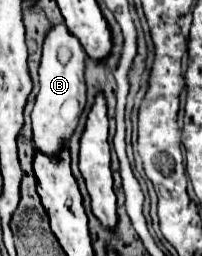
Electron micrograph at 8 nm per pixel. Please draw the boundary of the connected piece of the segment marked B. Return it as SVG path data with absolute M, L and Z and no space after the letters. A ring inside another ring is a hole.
M65 22L53 24L43 40L43 50L41 50L41 64L39 64L39 92L35 94L35 106L31 112L31 122L33 122L33 142L41 152L47 152L49 156L55 156L63 144L69 142L79 116L85 108L85 80L83 80L83 70L85 70L85 50L81 42L67 30ZM67 46L71 50L71 60L67 64L61 64L57 60L57 48Z

